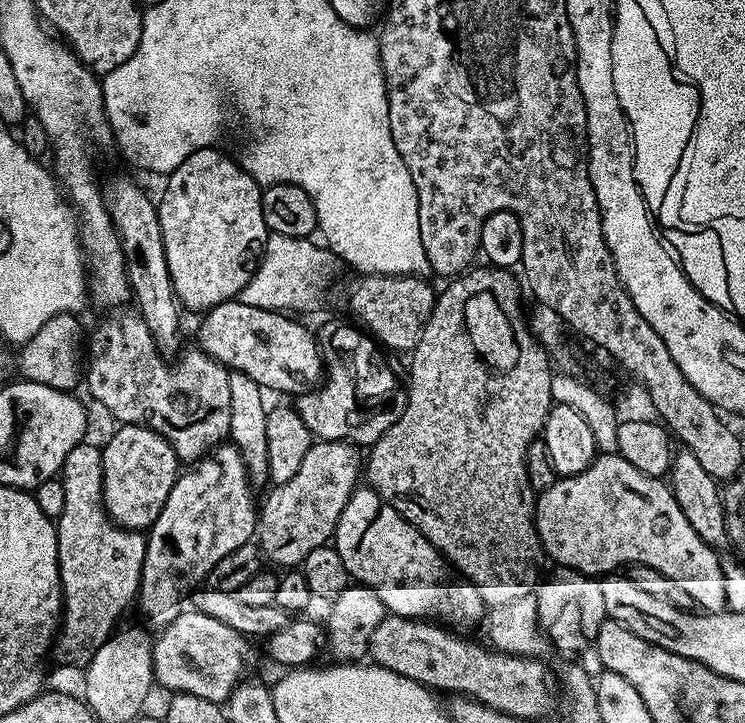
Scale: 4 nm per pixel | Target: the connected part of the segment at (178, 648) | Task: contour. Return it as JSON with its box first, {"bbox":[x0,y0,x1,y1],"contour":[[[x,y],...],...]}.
{"bbox":[152,610,252,705],"contour":[[[182,610],[155,637],[152,645],[152,674],[157,685],[169,688],[169,693],[185,692],[223,705],[232,691],[245,679],[252,660],[249,637],[238,630],[195,610]]]}

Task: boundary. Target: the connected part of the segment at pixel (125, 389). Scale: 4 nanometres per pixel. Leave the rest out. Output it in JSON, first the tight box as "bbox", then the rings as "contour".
{"bbox":[86,306,230,462],"contour":[[[121,306],[109,311],[108,316],[92,332],[86,344],[86,386],[88,392],[120,424],[143,424],[164,436],[182,462],[195,462],[207,456],[217,444],[229,439],[230,382],[229,369],[207,356],[198,346],[185,347],[171,362],[160,355],[154,338],[139,311],[132,306]]]}

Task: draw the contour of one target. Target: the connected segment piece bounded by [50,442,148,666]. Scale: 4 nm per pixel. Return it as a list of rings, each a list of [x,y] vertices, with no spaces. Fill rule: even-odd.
[[[85,442],[83,444],[79,444],[78,446],[74,446],[74,450],[70,450],[70,454],[66,454],[66,462],[64,463],[64,467],[62,469],[62,479],[64,482],[64,489],[66,490],[66,503],[62,506],[62,514],[55,521],[56,526],[56,537],[58,538],[58,562],[60,563],[60,595],[62,597],[62,615],[60,618],[60,626],[56,634],[56,639],[50,649],[51,655],[54,657],[56,655],[56,660],[60,664],[80,664],[79,666],[87,665],[89,660],[94,658],[94,654],[101,646],[104,645],[105,642],[113,635],[112,632],[116,628],[116,623],[120,620],[120,615],[123,614],[124,611],[127,610],[128,607],[133,607],[134,601],[137,599],[138,593],[140,591],[140,579],[142,578],[142,566],[144,565],[144,555],[146,554],[146,546],[148,545],[145,533],[140,530],[129,530],[127,528],[122,528],[117,526],[114,521],[112,521],[112,517],[108,515],[107,510],[104,509],[104,479],[102,478],[102,458],[100,457],[100,448],[97,445],[92,445],[91,442]]]

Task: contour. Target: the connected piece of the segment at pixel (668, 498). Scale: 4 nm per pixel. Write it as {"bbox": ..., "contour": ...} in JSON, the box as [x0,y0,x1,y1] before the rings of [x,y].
{"bbox":[536,454,728,612],"contour":[[[619,454],[597,455],[593,463],[589,465],[588,468],[582,470],[581,473],[553,479],[551,486],[537,495],[536,529],[538,530],[540,545],[544,547],[544,556],[547,557],[547,559],[557,560],[557,562],[564,567],[562,568],[564,570],[571,570],[573,573],[583,573],[586,576],[600,578],[605,574],[615,573],[625,566],[634,564],[650,566],[662,574],[666,574],[666,578],[674,578],[674,582],[678,582],[678,586],[682,586],[682,590],[686,590],[686,594],[690,594],[690,598],[694,598],[696,605],[703,609],[703,611],[723,612],[728,608],[728,579],[724,577],[724,564],[722,560],[716,557],[717,549],[713,547],[713,545],[707,544],[707,542],[696,533],[694,526],[690,526],[686,514],[682,514],[682,510],[674,498],[671,487],[669,487],[663,479],[651,476],[650,474],[642,474],[642,470],[634,470],[634,466],[630,466],[630,462],[626,462],[626,458],[622,458]]]}

